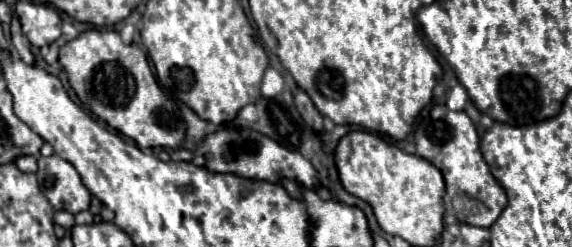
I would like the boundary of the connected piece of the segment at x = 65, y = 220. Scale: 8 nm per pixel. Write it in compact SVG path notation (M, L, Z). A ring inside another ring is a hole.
M56 211L56 213L54 213L54 223L56 223L56 225L62 225L64 229L72 229L72 227L76 225L74 215L68 213L68 211Z

